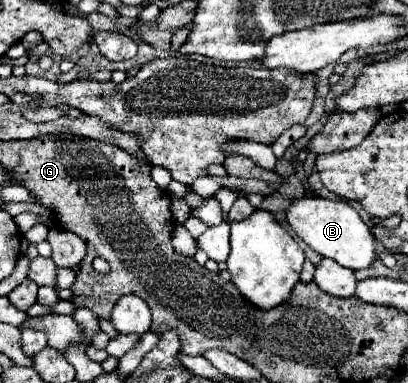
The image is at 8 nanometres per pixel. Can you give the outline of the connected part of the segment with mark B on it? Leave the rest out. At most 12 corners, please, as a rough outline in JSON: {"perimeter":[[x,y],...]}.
{"perimeter":[[302,196],[292,230],[350,270],[376,258],[374,236],[344,200]]}

